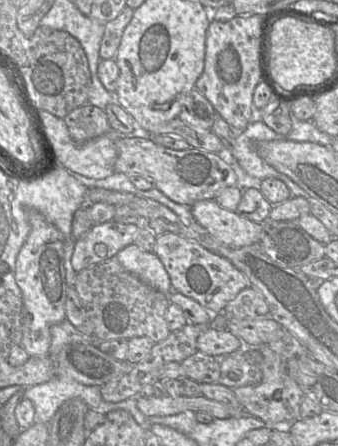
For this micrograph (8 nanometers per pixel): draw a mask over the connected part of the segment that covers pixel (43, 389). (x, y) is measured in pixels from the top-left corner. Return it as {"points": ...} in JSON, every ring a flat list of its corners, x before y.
{"points":[[53,377,48,382,24,388,24,397,29,399,35,408,35,421,49,423,58,408,67,400,79,398,89,409,107,414,110,411,122,409,129,412,135,421,142,427,148,427,147,417,138,409,137,398,131,397,120,402,107,402,103,400,100,392,101,386,89,386,78,383,69,378]]}

